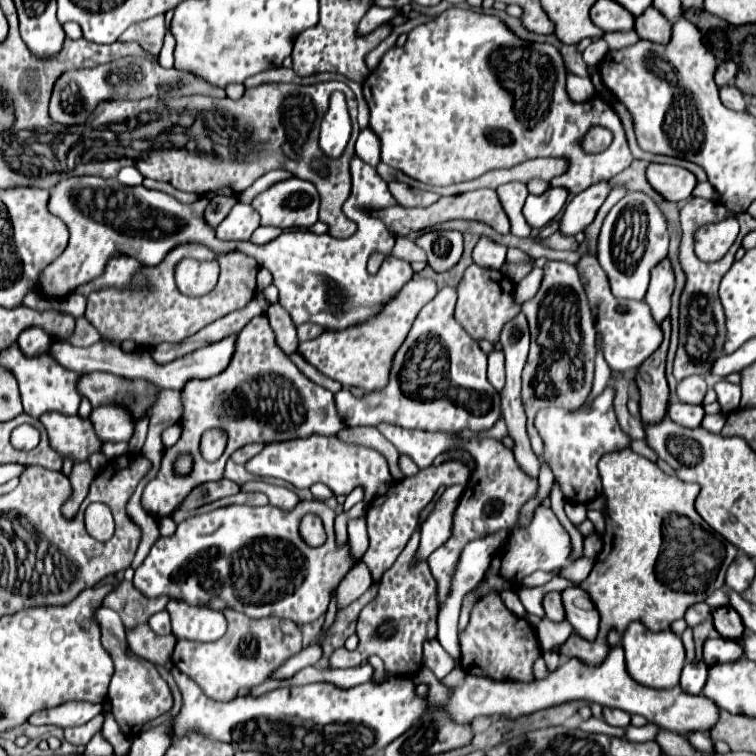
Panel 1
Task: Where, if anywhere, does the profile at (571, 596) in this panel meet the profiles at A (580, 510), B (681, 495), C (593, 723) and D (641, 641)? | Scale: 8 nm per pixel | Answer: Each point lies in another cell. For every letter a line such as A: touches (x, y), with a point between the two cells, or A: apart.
A: apart
B: touches (598, 616)
C: apart
D: apart

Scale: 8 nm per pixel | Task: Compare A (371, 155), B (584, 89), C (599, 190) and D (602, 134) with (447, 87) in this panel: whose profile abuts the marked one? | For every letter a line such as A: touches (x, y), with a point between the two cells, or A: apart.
A: touches (378, 140)
B: touches (570, 97)
C: touches (591, 186)
D: touches (601, 150)

